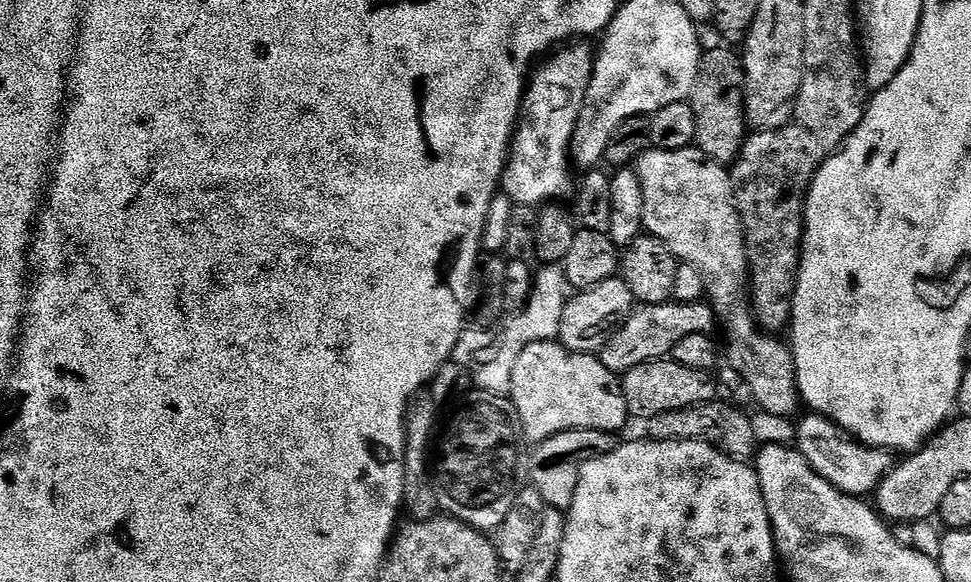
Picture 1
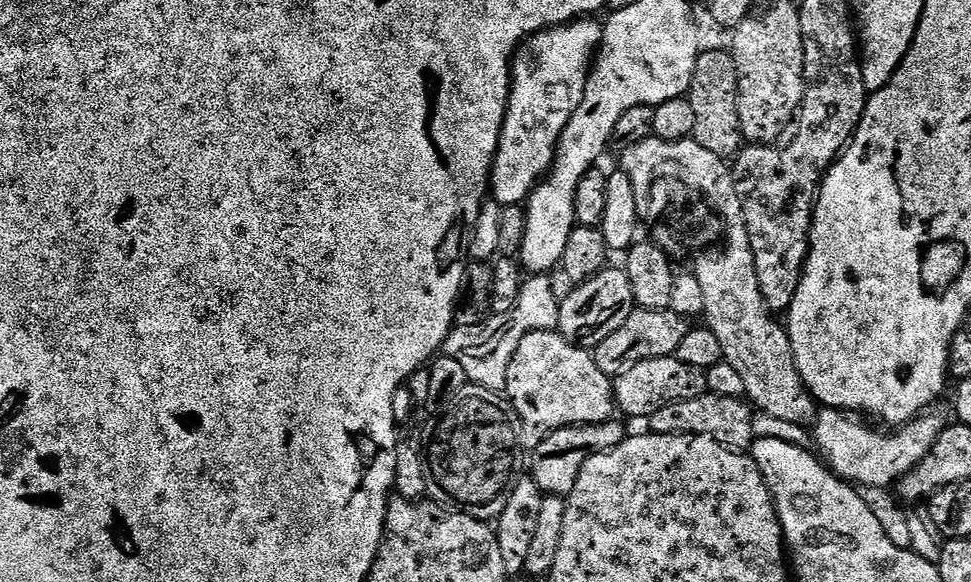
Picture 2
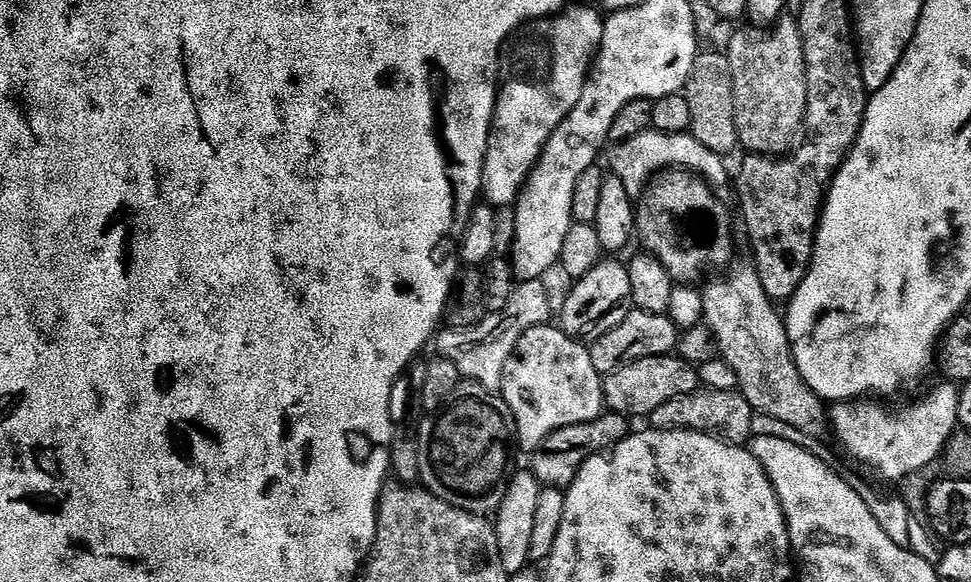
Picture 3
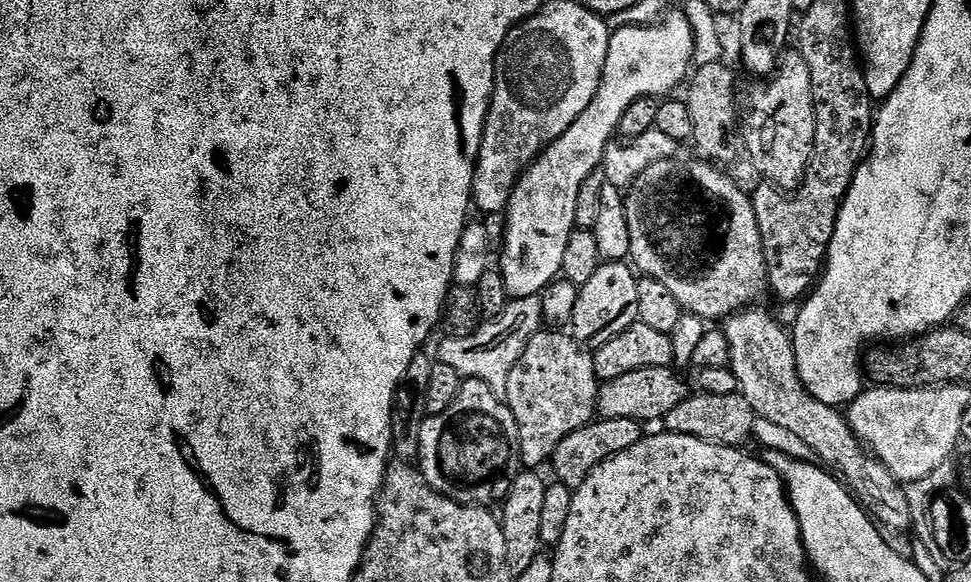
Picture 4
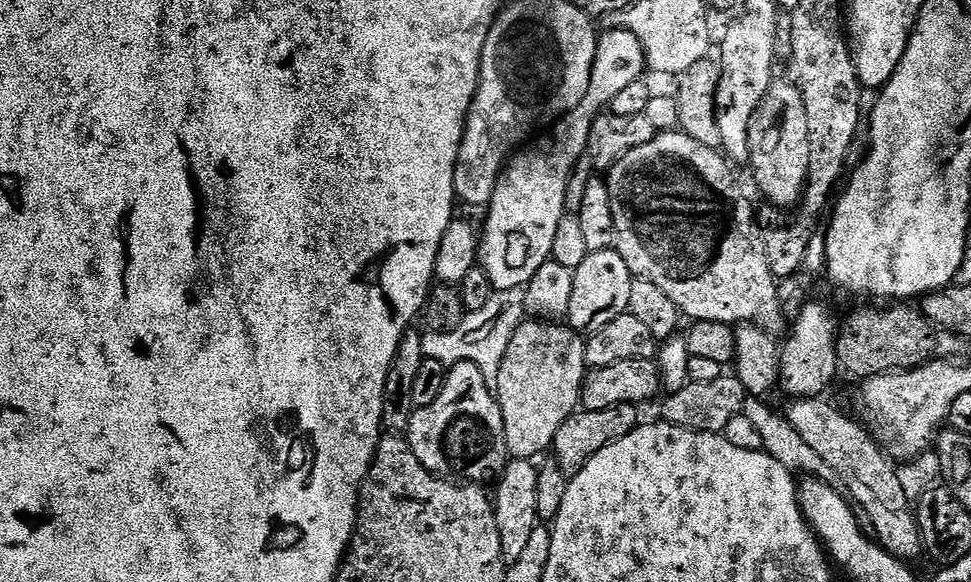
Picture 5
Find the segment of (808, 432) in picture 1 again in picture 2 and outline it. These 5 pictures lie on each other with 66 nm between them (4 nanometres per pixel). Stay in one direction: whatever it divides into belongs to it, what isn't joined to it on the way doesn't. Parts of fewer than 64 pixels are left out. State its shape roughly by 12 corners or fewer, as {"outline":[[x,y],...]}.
{"outline":[[821,407],[815,447],[853,486],[891,489],[932,453],[936,410],[895,430]]}

